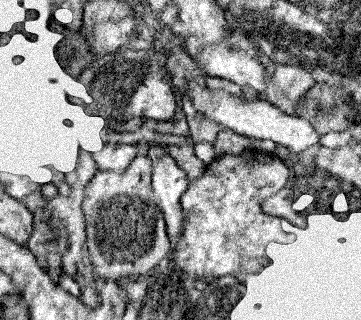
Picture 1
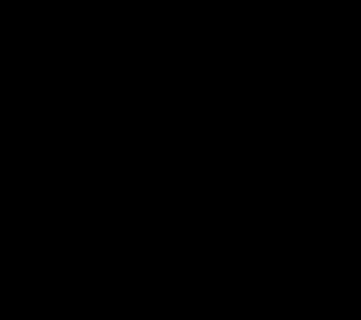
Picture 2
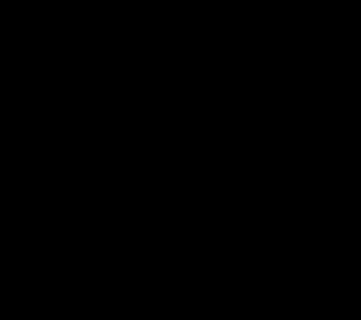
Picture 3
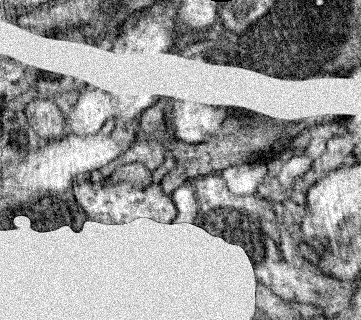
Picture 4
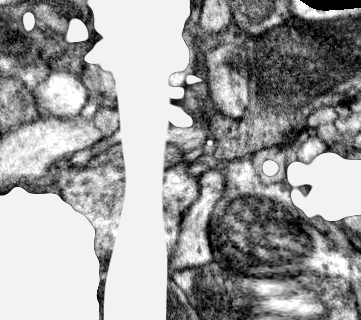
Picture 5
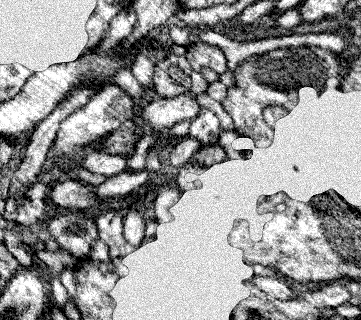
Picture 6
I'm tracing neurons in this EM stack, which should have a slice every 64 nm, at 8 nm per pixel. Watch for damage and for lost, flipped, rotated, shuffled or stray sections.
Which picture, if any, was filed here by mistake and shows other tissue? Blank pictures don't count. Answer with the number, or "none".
6

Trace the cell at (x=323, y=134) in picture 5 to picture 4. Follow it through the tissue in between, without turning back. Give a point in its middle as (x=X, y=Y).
(x=316, y=149)

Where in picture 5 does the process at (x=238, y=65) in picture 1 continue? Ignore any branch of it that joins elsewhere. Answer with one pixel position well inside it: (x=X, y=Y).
(x=63, y=97)

